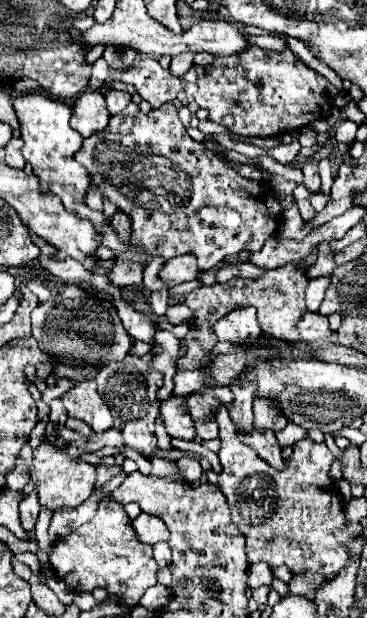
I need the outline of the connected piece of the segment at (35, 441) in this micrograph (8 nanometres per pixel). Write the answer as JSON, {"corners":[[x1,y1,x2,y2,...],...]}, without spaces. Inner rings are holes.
{"corners":[[46,416,46,418,38,422,35,428,32,430,29,437,29,445,31,446,32,450,37,449,42,443,45,442,43,434,46,425,48,423,48,420,49,420,49,416]]}

